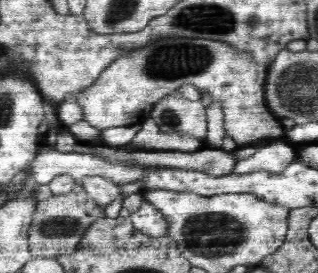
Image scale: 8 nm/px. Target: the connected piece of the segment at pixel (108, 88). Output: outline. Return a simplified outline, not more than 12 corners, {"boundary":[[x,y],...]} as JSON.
{"boundary":[[163,38],[72,96],[102,130],[191,83],[239,147],[284,135],[269,68],[218,40]]}

